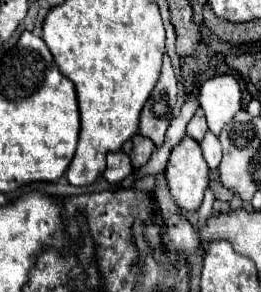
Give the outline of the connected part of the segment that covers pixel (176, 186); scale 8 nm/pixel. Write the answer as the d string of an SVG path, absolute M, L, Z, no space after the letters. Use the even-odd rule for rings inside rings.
M183 137L181 143L171 151L165 177L181 211L193 213L201 207L203 193L209 187L209 167L203 159L201 145L195 139Z

